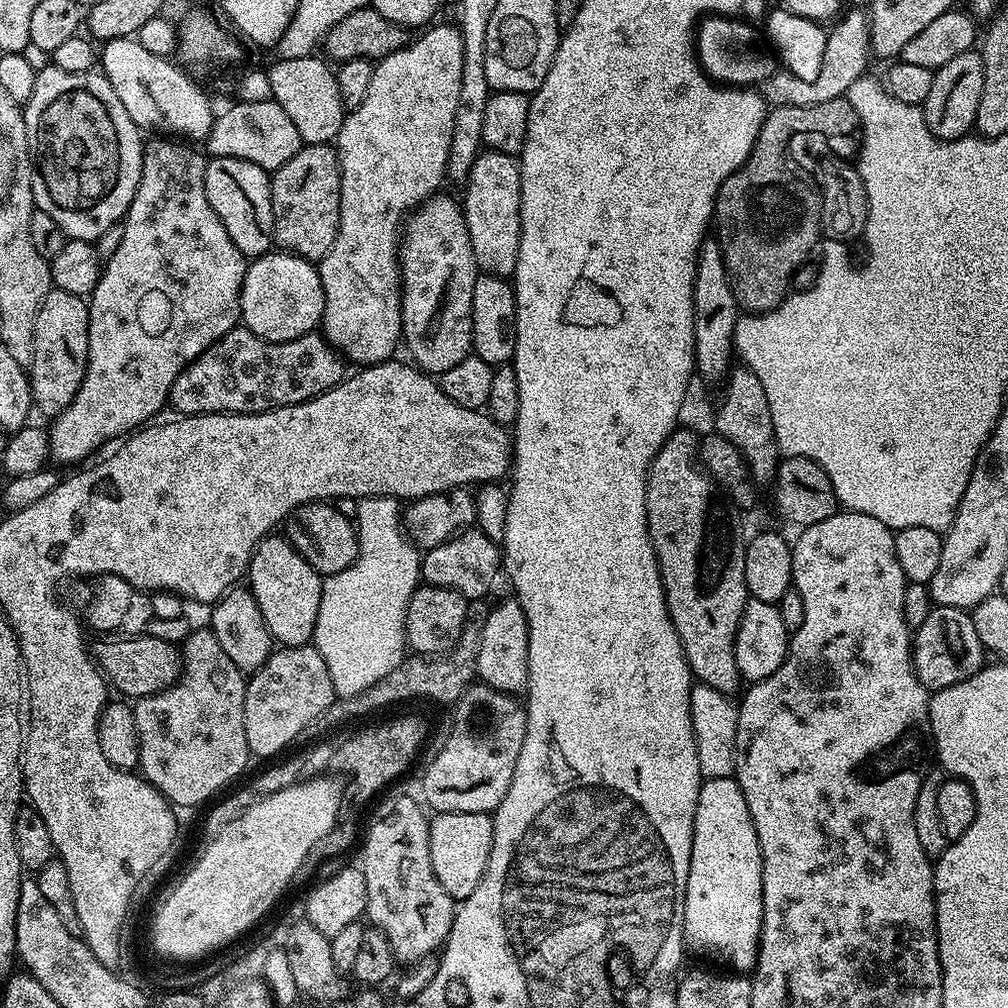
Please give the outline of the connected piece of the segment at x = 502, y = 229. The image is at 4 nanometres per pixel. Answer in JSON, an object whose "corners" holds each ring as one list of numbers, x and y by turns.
{"corners":[[481,151,480,155,476,157,474,166,470,170,463,188,465,196,462,196,462,207,477,269,481,273,490,276,511,277,516,270,518,246,520,245,520,195,522,194,522,182,520,181,520,165,517,157,508,156,505,152]]}

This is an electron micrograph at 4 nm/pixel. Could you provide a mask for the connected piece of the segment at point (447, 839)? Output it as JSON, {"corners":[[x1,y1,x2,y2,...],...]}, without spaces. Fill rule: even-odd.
{"corners":[[437,812,431,817,428,833,430,862,434,862,434,874,438,874,442,890,446,890,446,894,450,894,453,901,465,900,470,894,474,894,474,886,482,882,482,874,486,874,486,866,490,862,492,816,487,812]]}

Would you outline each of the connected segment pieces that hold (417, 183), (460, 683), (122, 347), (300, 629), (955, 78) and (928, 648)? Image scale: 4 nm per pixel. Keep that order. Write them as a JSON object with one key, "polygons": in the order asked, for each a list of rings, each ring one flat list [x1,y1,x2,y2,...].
{"polygons":[[[440,24,437,28,429,27,429,32,421,31,420,37,413,39,402,50,384,57,373,67,370,78,370,90,366,98,354,109,351,109,344,117,344,124,334,141,334,147,340,158,340,221,338,222,338,234,334,238,334,246,324,257,318,261,320,277,322,278,322,290,324,291,324,318,322,321,322,335,345,361,353,360,356,366,381,364,384,360,391,360,397,355,396,344,401,343,404,323,400,313,400,262,398,253,402,243,402,225,409,215,410,210,415,210,430,196,435,196,441,191,440,183,445,183,448,170,448,155,450,154,450,142,454,134,454,110,458,110,458,90,462,90,462,38,459,27,448,24]],[[472,598,468,600,466,610,466,622,464,633,460,636,459,642,451,652,441,655,439,658,409,659,400,665,396,671,386,674,382,682,362,690,362,694,345,696,333,700,332,704,322,714,318,714,315,724,304,727,299,738,301,745,307,746,317,739,318,733,324,734,327,728,336,728,347,720,356,720,359,716,368,716,379,708,388,708,399,700,433,700,436,704,455,705,455,702,468,685,473,683,476,676,476,659,478,658,478,646,480,645,480,631,486,622,490,611,490,604,484,598]],[[152,138,144,145,140,185,134,194,134,202,130,202,128,214,122,221,124,226,122,243,118,245,118,250,114,250,114,254,103,265,98,286,88,300,88,369,82,378,82,386,78,386,78,394,74,394,74,402,70,402,70,406,66,406,66,410,59,412,48,428,50,450,52,451,51,459,57,460,57,462,55,461,57,465,76,464,83,456,90,455,95,448,102,447,107,440,112,440,115,436,127,437,141,426,147,425,149,421,156,418,151,418,151,416,158,415,163,408,166,408,168,395,178,378,178,374,182,374,182,370,186,370,188,364,194,363,215,340,222,338,231,328,235,328,241,323,240,291,244,285,244,275,248,269,249,261,238,250,238,246,234,246,230,234,226,234,226,226,222,226,218,214,214,214,214,206,210,206,210,202,206,198,205,157,203,155,200,157,194,149,187,148,187,146,192,147,172,138]],[[269,534,260,541,248,564,246,584,254,594,258,610,262,610,262,618,277,645,293,648,311,641,318,622,318,602,322,602,324,582,314,566,310,566,310,562,306,562,306,558,302,558,283,535]],[[979,51,958,54,958,58,950,58,946,66,935,69,930,94,926,94,926,102,922,107,926,126,937,140,957,140,975,129,978,102,982,102,983,85,984,67]],[[933,607,926,614,926,622,914,629,912,638,912,669,929,690,954,686,985,667,986,649,974,630,971,615,962,608]]]}

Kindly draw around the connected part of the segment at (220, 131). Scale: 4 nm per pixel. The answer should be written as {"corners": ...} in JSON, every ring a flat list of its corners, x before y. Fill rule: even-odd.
{"corners":[[273,99,262,102,240,100,233,108,228,108,215,117,206,145,209,157,242,158,265,170,275,170,290,162,294,154,298,154,302,141,289,115]]}

